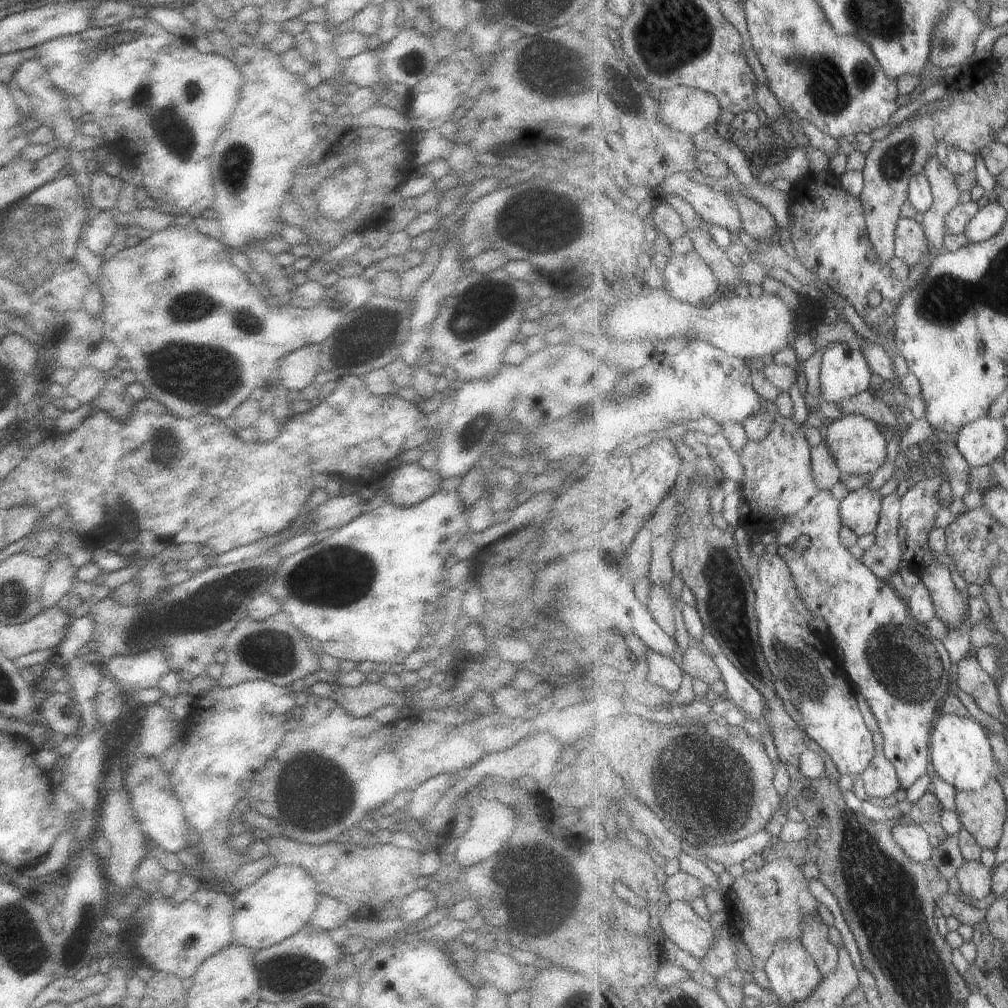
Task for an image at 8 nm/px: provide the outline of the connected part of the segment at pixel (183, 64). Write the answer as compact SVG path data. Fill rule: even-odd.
M129 17L124 20L120 25L111 25L108 27L87 27L81 32L73 33L72 35L58 36L57 38L36 44L34 46L37 60L41 63L41 66L45 67L47 76L50 82L56 88L66 91L70 98L77 99L83 112L87 114L90 122L94 122L100 128L101 135L108 140L111 138L121 138L125 148L129 148L129 154L133 156L133 152L137 154L139 150L139 156L147 156L147 164L145 166L139 166L139 170L143 172L142 186L145 192L154 201L164 202L171 207L177 207L179 210L183 210L185 213L190 214L192 218L199 217L203 210L209 210L214 208L214 190L212 185L212 172L210 167L210 154L213 148L213 143L217 140L219 133L223 130L224 124L229 120L235 105L240 97L240 88L242 87L242 76L237 65L229 60L223 58L220 53L213 50L209 54L200 53L192 43L192 40L183 39L173 34L170 30L165 30L160 24L149 20L147 17ZM119 31L136 31L140 33L135 40L127 43L121 43L113 46L112 48L104 48L103 40L107 36L111 36L114 32Z

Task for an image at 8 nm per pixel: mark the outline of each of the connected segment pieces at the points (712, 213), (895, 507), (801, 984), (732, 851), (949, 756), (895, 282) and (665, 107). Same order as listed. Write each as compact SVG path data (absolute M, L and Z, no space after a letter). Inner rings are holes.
M687 172L667 176L661 186L671 192L670 194L682 196L690 202L704 221L725 227L734 235L744 229L742 216L735 201L723 191L689 180Z
M896 491L884 497L881 520L873 532L875 541L861 556L861 560L887 582L893 572L901 571L905 553L903 543L897 536L901 522L901 499Z
M785 939L779 942L763 969L768 977L769 988L785 1005L807 998L820 986L825 977L812 953L799 939Z
M763 829L734 843L722 845L709 843L696 847L699 848L702 855L710 857L716 863L733 866L733 864L743 864L748 858L762 853L763 850L771 846L771 837L769 831Z
M942 713L934 722L930 742L934 773L958 791L980 791L993 778L996 757L986 728L973 719Z
M827 168L818 175L807 172L793 184L789 198L792 218L790 238L800 262L845 298L867 326L875 330L875 326L884 324L884 320L898 309L906 284L890 263L877 254L868 233L861 197L847 194L839 179ZM869 292L881 294L882 301L877 306L871 306Z
M687 85L660 90L659 106L667 126L690 135L712 128L723 112L713 93Z

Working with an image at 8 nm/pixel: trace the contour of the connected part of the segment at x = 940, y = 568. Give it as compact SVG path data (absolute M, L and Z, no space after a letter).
M941 558L935 559L919 576L931 593L933 604L936 605L937 618L947 628L955 629L968 618L967 603L971 602L971 599L957 590L949 567L950 565Z

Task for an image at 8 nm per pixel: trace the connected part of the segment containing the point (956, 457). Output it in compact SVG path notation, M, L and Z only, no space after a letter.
M936 441L936 445L942 457L941 461L945 469L946 480L951 486L952 496L955 500L963 499L970 492L968 474L971 473L972 466L953 441Z

